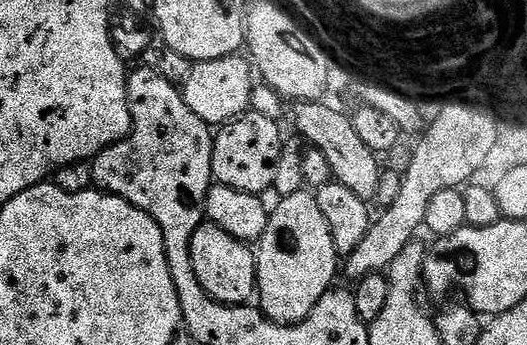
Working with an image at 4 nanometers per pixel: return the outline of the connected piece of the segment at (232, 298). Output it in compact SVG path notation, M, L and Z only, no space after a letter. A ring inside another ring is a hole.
M210 221L203 222L191 238L191 260L197 281L219 303L247 305L256 298L255 251L237 237L225 233Z

